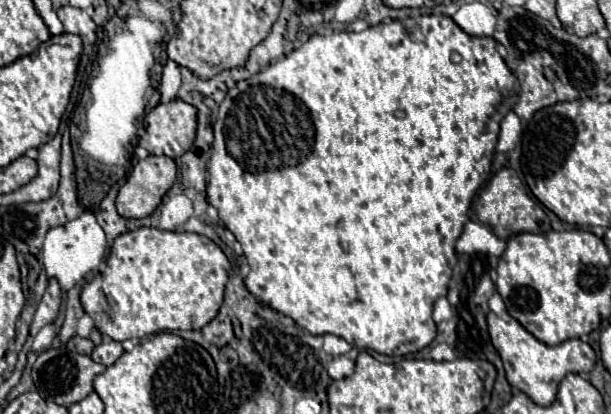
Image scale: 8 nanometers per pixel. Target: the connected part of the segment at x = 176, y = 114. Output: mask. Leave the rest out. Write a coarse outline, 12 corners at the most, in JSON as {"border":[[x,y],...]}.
{"border":[[181,99],[145,115],[139,145],[181,157],[195,141],[197,109]]}

